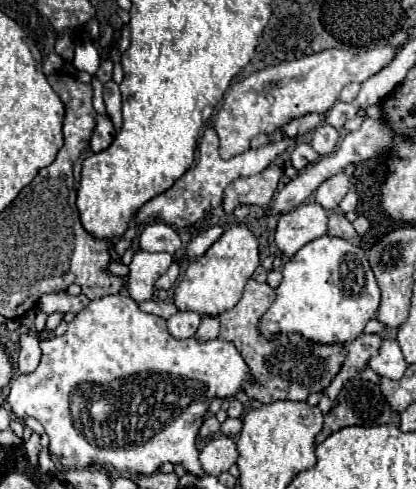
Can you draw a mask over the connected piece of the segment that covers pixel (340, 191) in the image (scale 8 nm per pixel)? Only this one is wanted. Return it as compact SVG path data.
M337 173L331 179L327 179L317 191L315 191L315 201L325 207L327 211L335 211L349 191L349 177L345 173Z

